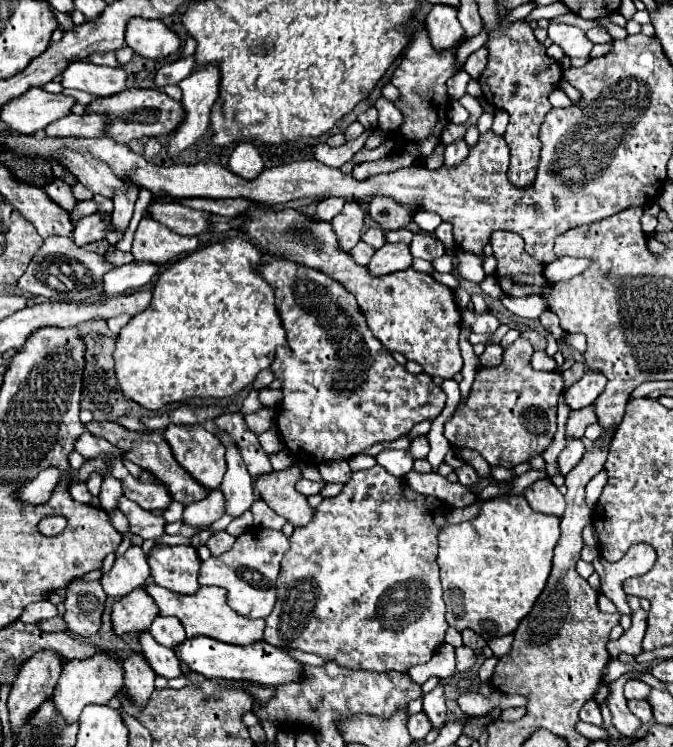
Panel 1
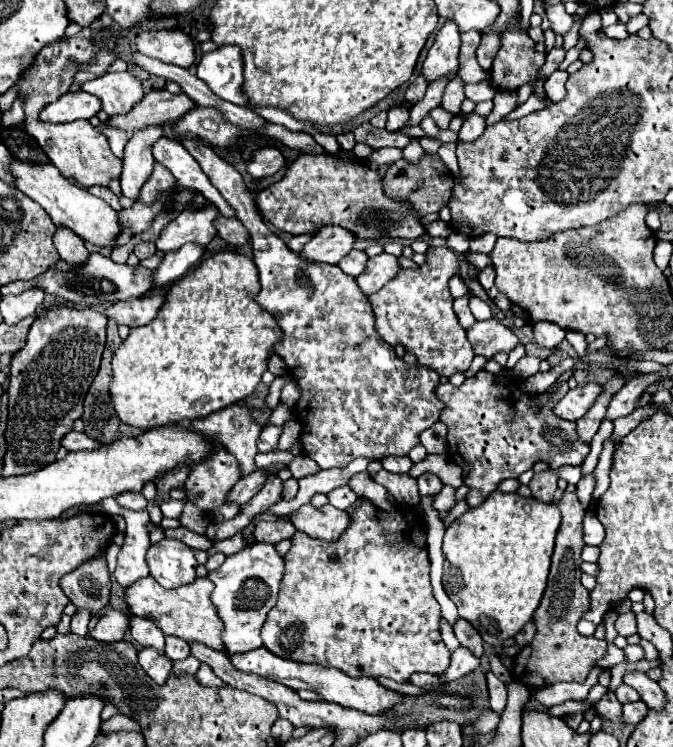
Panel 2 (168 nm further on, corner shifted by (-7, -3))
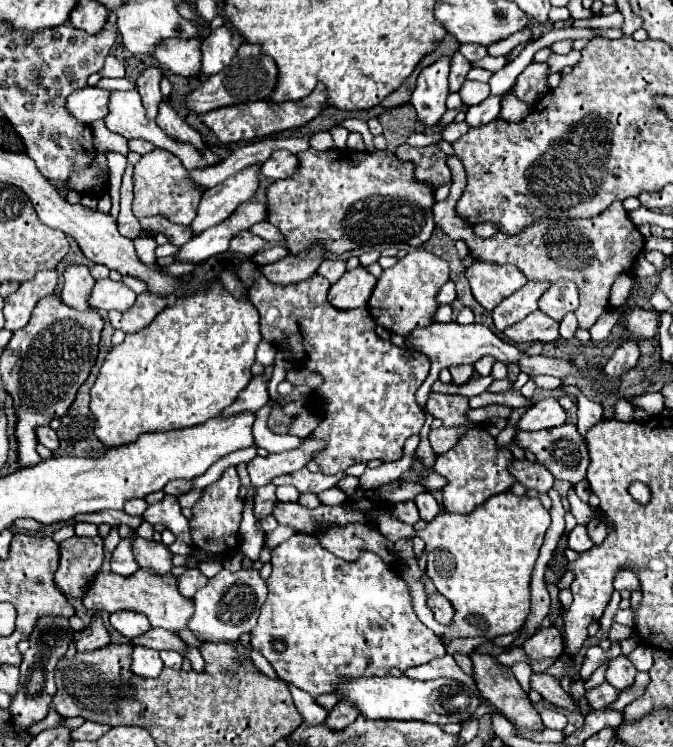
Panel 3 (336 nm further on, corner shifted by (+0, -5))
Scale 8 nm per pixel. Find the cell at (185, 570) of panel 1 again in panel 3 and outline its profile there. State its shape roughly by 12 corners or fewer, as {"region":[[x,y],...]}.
{"region":[[135,536],[133,556],[141,568],[171,572],[173,554],[161,542]]}

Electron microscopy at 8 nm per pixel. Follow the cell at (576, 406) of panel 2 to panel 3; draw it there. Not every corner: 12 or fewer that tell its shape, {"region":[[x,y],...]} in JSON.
{"region":[[553,398],[533,404],[517,430],[555,428],[565,410]]}

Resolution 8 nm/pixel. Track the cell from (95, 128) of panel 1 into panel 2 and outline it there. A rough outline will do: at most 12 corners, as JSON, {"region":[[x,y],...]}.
{"region":[[184,92],[144,94],[128,114],[102,124],[132,134],[174,122],[190,108]]}

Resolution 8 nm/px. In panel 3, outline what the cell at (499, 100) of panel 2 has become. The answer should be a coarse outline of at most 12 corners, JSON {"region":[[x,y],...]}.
{"region":[[511,92],[503,96],[503,112],[499,118],[519,122],[531,112]]}

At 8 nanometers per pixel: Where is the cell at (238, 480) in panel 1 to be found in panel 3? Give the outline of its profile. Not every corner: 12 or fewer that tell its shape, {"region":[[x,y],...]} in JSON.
{"region":[[261,376],[239,392],[223,416],[257,412],[269,400],[267,380]]}

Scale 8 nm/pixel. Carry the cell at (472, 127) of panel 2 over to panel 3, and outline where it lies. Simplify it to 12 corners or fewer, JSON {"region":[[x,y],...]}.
{"region":[[489,96],[481,104],[471,106],[467,122],[471,128],[493,120],[501,110],[503,96]]}

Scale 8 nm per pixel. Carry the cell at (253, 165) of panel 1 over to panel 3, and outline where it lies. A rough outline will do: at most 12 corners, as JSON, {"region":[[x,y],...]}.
{"region":[[275,150],[261,164],[267,178],[293,176],[299,160],[289,150]]}

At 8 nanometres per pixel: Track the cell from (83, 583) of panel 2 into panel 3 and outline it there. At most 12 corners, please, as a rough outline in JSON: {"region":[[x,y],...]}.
{"region":[[103,538],[59,544],[55,584],[83,598],[103,562]]}

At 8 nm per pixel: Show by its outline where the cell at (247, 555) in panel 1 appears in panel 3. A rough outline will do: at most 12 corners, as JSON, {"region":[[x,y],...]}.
{"region":[[221,570],[193,594],[187,628],[233,642],[255,628],[267,588],[257,570]]}

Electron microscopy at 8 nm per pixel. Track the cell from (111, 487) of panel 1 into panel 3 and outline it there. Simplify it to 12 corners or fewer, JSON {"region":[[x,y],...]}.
{"region":[[129,500],[123,512],[141,516],[147,510],[145,500]]}

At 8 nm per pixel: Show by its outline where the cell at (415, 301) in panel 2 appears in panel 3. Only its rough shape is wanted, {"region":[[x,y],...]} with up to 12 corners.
{"region":[[413,250],[383,270],[369,300],[405,338],[431,324],[447,262]]}

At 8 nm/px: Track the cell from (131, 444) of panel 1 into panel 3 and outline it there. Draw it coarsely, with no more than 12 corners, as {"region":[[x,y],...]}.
{"region":[[173,480],[163,488],[171,496],[183,496],[193,488],[191,480]]}

